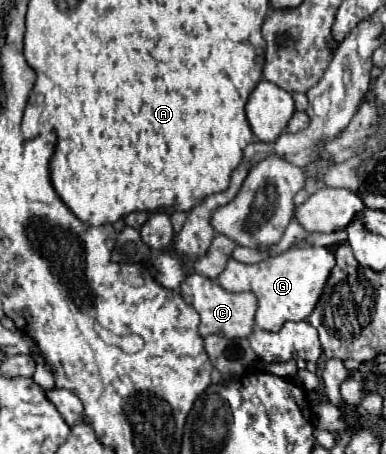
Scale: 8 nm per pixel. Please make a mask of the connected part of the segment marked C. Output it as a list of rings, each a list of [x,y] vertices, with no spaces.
[[[190,274],[180,286],[180,294],[186,304],[194,306],[200,314],[200,336],[206,338],[210,334],[224,334],[226,338],[246,338],[254,328],[254,312],[258,308],[256,296],[252,292],[226,292],[214,280],[202,274]]]

